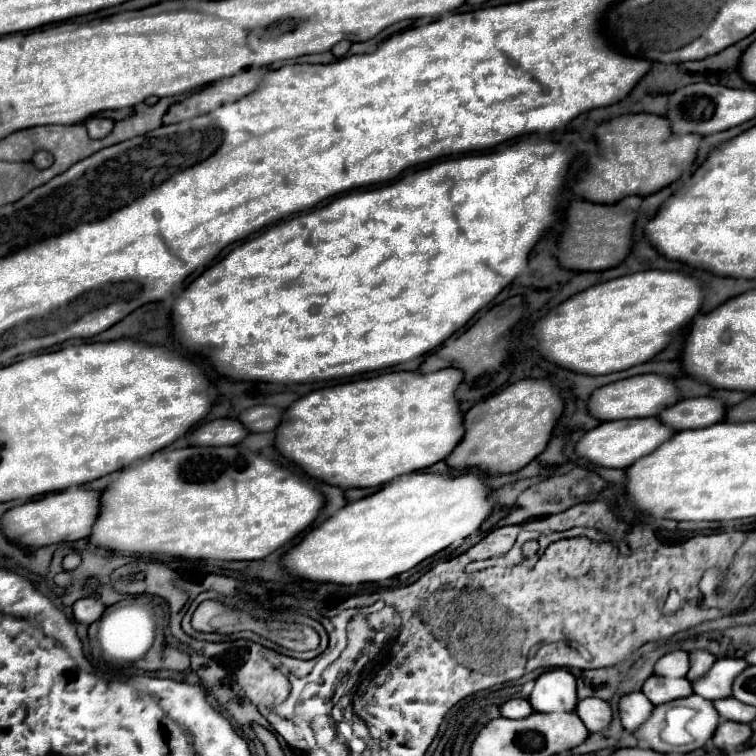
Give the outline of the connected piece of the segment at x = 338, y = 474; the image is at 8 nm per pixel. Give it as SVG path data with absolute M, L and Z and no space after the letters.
M447 367L435 373L383 373L371 379L359 379L317 389L297 399L277 427L275 447L307 475L339 487L375 487L403 473L421 471L451 455L463 439L463 413L455 397L463 381L463 371Z

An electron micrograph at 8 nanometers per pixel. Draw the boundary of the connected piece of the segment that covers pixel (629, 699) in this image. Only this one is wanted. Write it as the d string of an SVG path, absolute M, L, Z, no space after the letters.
M641 691L621 697L619 715L621 715L621 723L623 723L625 731L635 733L649 719L649 713L653 709L655 709L655 705L651 705L651 701L647 701L647 697Z

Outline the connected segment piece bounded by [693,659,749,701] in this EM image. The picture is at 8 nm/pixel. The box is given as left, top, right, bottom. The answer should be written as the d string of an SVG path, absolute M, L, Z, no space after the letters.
M717 659L707 677L701 677L693 683L693 691L709 701L731 697L731 685L743 669L747 669L745 659Z

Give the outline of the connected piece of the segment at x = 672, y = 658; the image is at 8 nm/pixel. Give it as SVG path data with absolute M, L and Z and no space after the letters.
M673 651L661 657L655 665L655 673L665 677L685 677L687 671L689 671L689 653L685 651Z

